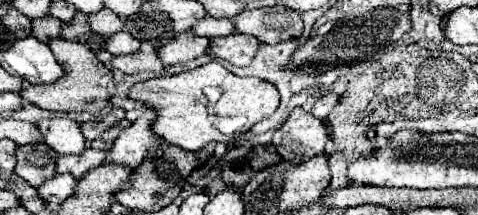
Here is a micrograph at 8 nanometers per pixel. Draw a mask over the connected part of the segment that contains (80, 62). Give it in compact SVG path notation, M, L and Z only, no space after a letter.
M56 38L50 44L52 52L56 54L56 60L64 68L64 78L60 78L54 84L38 84L38 86L28 86L20 90L20 96L44 110L52 112L90 112L98 116L102 108L110 102L110 98L116 94L116 82L112 78L112 70L106 68L96 54L88 48L84 42L68 42L62 38Z

